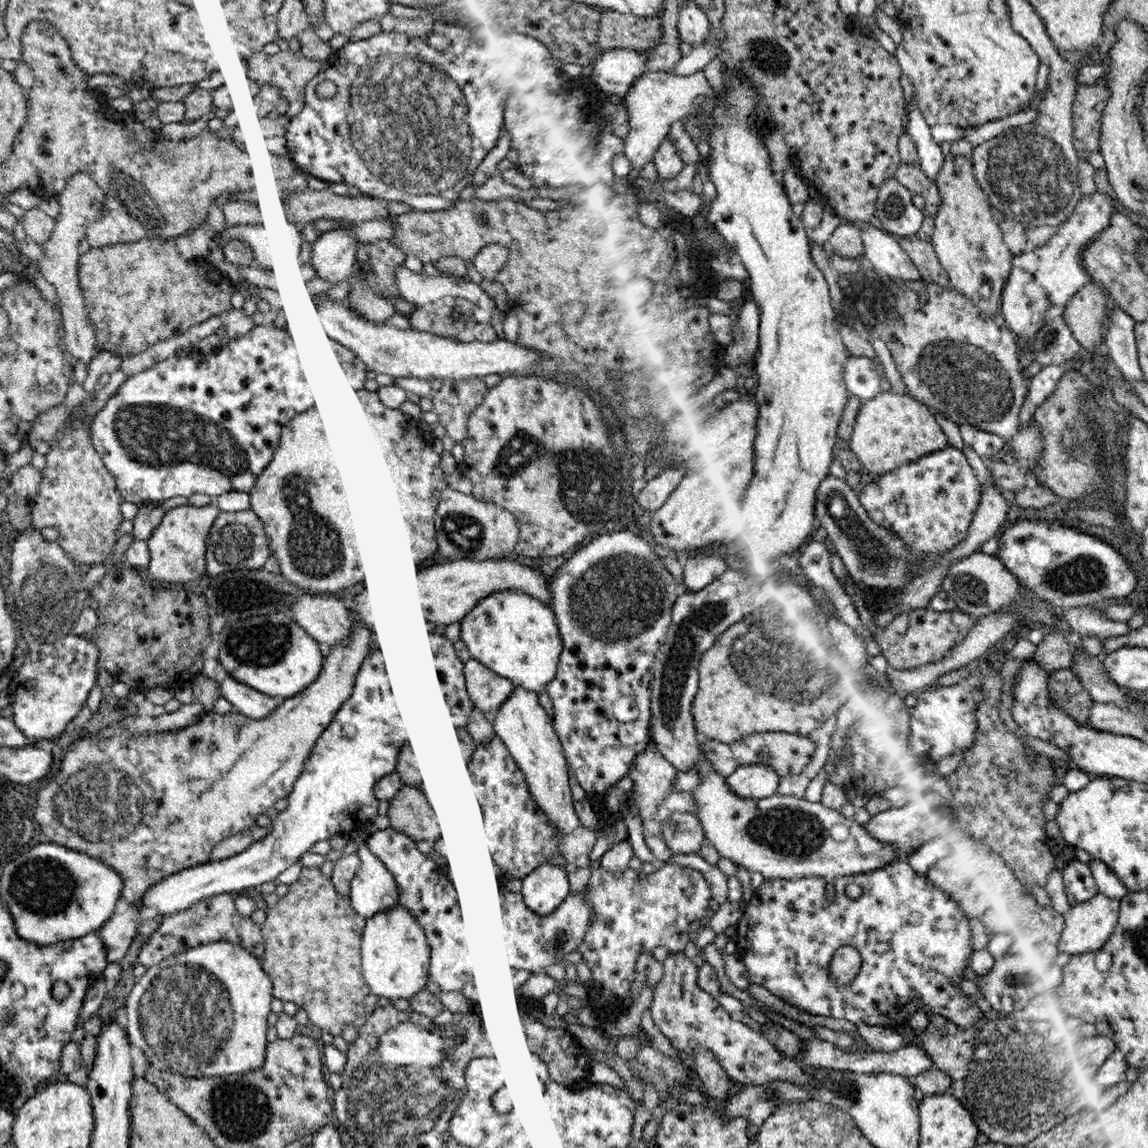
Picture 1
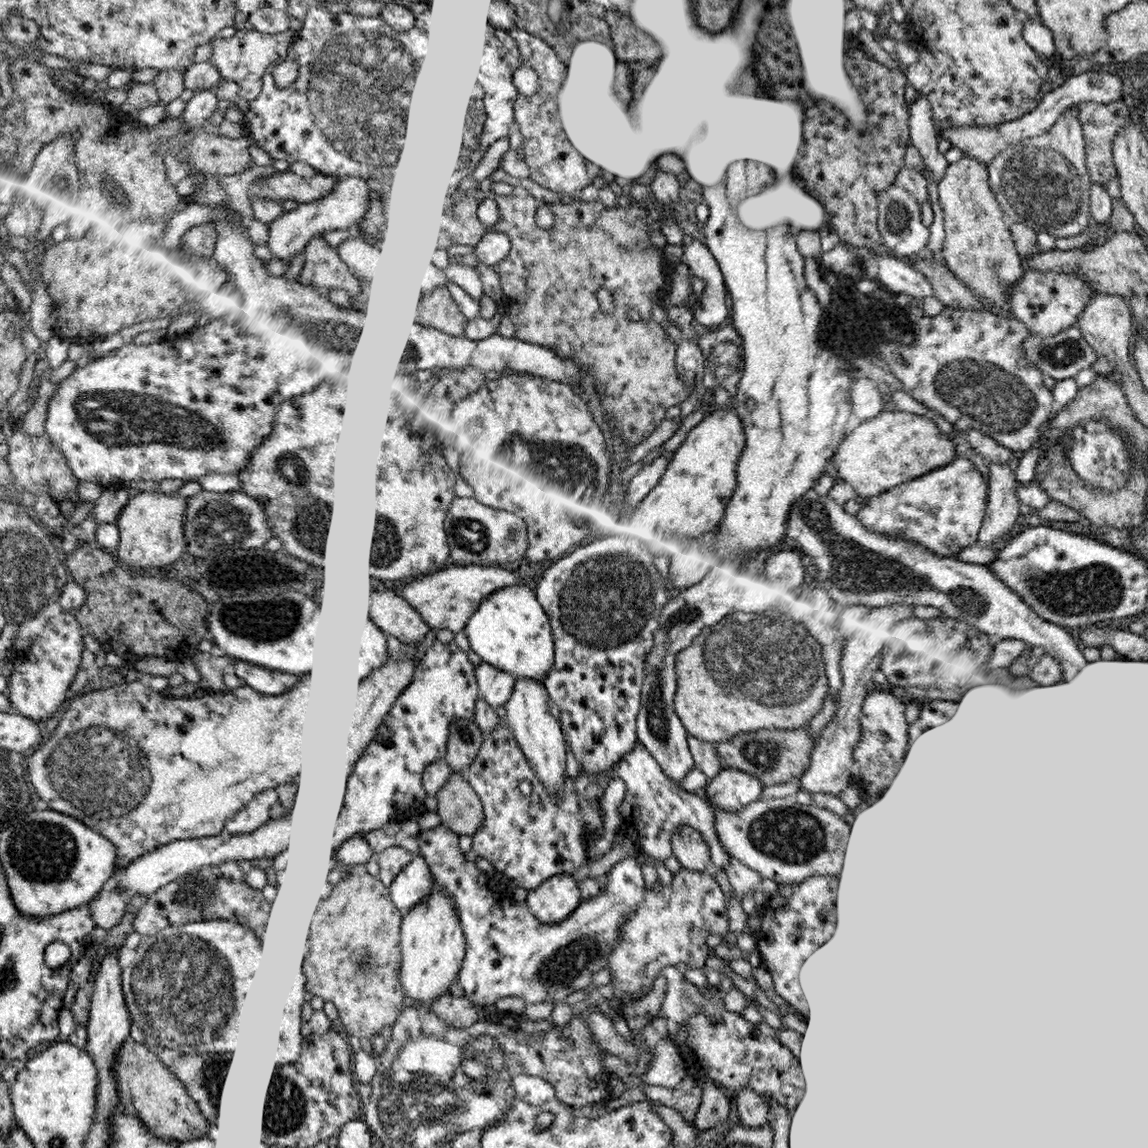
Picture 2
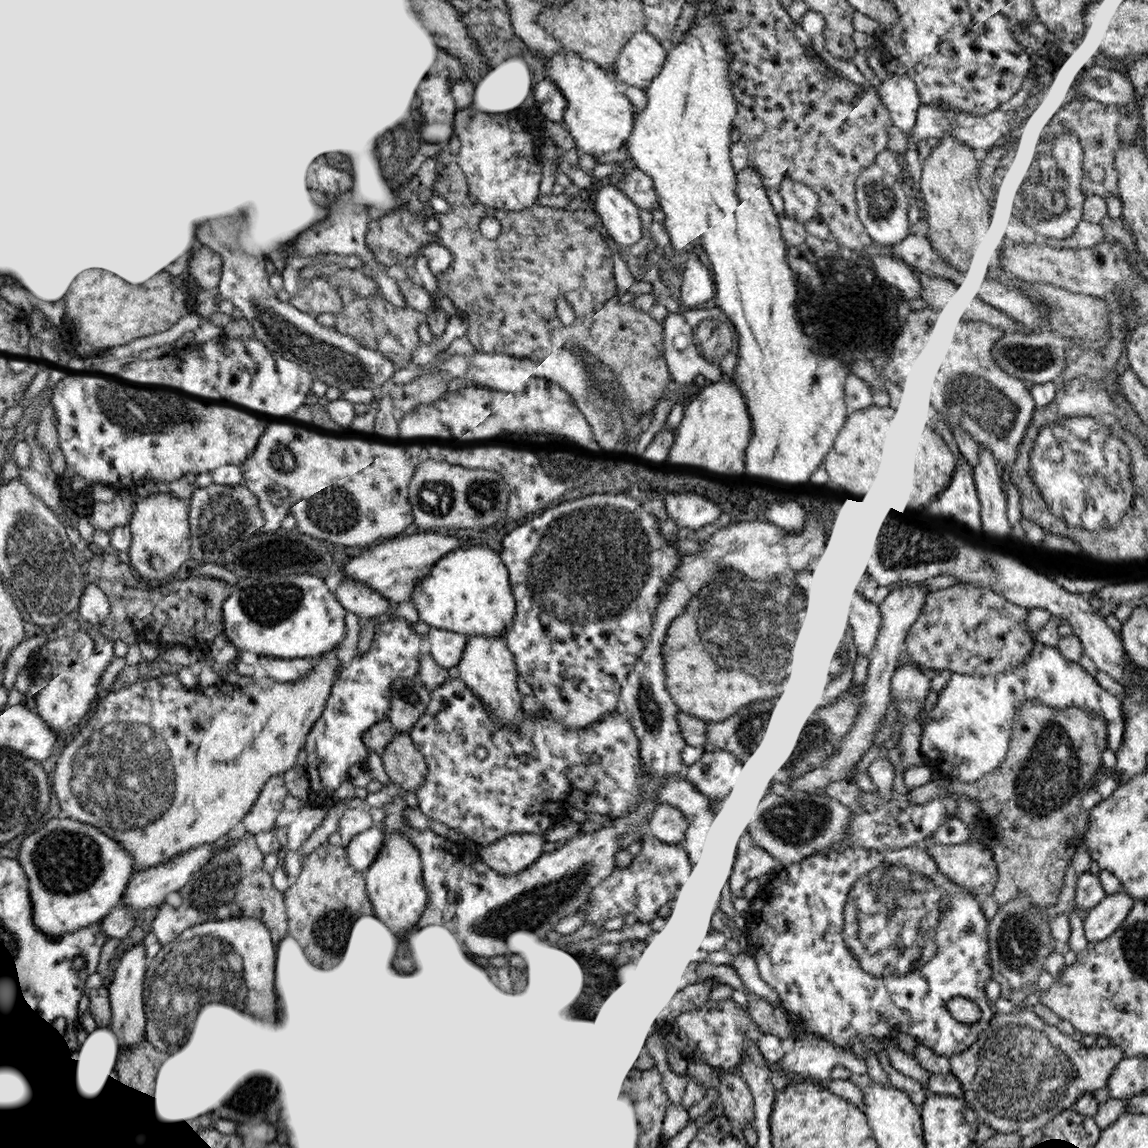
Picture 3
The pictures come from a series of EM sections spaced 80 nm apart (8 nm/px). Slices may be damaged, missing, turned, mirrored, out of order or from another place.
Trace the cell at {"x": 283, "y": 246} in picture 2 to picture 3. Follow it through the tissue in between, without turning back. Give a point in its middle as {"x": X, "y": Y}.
{"x": 345, "y": 231}

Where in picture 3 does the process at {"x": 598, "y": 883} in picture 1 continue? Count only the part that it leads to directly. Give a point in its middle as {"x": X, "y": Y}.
{"x": 661, "y": 874}

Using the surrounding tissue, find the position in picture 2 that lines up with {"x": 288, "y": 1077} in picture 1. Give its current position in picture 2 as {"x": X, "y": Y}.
{"x": 318, "y": 1073}

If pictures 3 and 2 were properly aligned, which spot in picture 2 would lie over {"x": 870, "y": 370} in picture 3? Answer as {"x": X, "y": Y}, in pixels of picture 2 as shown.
{"x": 888, "y": 379}

